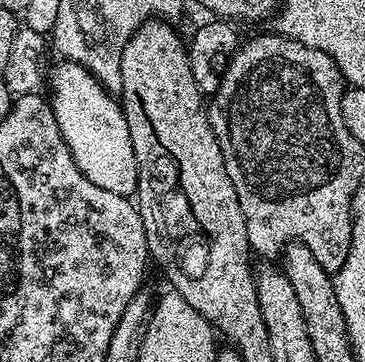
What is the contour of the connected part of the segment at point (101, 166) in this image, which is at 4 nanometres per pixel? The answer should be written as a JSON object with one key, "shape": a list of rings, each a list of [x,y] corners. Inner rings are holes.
{"shape":[[[71,63],[66,67],[64,81],[56,87],[53,96],[57,127],[89,183],[97,183],[97,187],[105,187],[113,195],[130,198],[139,187],[139,168],[122,108],[105,97],[106,92],[82,66]]]}

